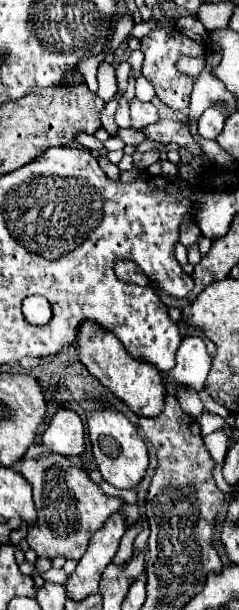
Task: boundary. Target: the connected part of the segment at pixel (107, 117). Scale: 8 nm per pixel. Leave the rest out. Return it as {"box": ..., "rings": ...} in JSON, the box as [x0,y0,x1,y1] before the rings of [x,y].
{"box":[101,93,119,135],"rings":[[[117,93],[117,97],[115,97],[113,101],[109,101],[109,103],[103,107],[103,111],[101,111],[101,123],[103,123],[103,127],[109,131],[109,135],[117,135],[117,131],[119,131],[117,123],[113,121],[113,115],[115,115],[115,109],[117,109],[117,99],[119,99],[119,93]]]}

